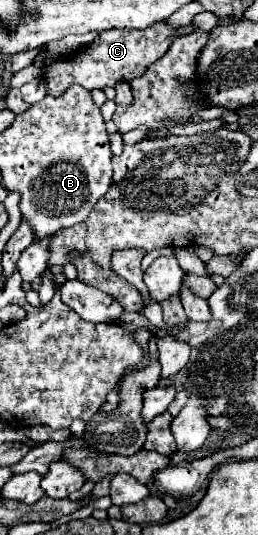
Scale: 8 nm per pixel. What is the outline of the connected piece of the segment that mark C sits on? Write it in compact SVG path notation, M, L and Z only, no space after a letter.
M166 20L156 22L144 30L104 30L88 46L80 48L74 54L58 58L46 66L46 72L42 76L42 80L46 84L46 92L50 96L60 96L72 84L80 84L86 90L94 90L94 88L104 90L108 86L114 88L118 82L132 82L134 78L142 76L148 70L148 66L158 62L158 58L162 58L162 54L166 54L166 50L170 48L170 44L176 38L188 36L194 30L196 28L192 24L174 28Z

